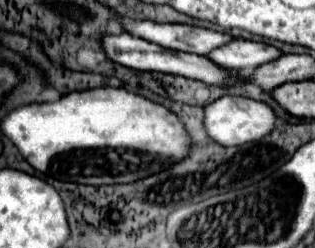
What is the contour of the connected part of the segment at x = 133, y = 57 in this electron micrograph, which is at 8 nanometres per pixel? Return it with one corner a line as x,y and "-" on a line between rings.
121,32
121,34
103,34
101,48
103,48
105,56
111,62
121,64
121,66
127,66
127,68
133,68
133,70
149,70
149,72
165,72
165,74
179,74
179,76
203,80
205,84
215,84
215,86
229,86
233,82
233,74
235,74
231,70
223,70
223,68
215,66
205,56
169,50
169,48
157,46
153,42
147,42
143,38
135,38
135,36
127,34
127,32

